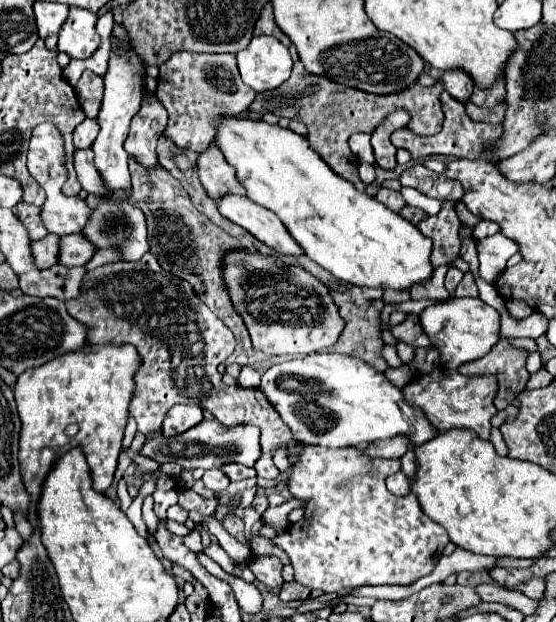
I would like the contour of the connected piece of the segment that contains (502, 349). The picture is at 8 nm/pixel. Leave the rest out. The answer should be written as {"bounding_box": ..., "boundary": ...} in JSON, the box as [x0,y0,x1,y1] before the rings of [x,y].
{"bounding_box":[459,336,529,410],"boundary":[[[499,336],[497,346],[485,358],[479,358],[477,362],[465,362],[459,366],[461,374],[495,374],[499,378],[499,394],[495,398],[497,410],[505,410],[517,394],[525,390],[525,384],[529,380],[529,372],[525,368],[527,360],[525,348],[515,348],[509,338]]]}

